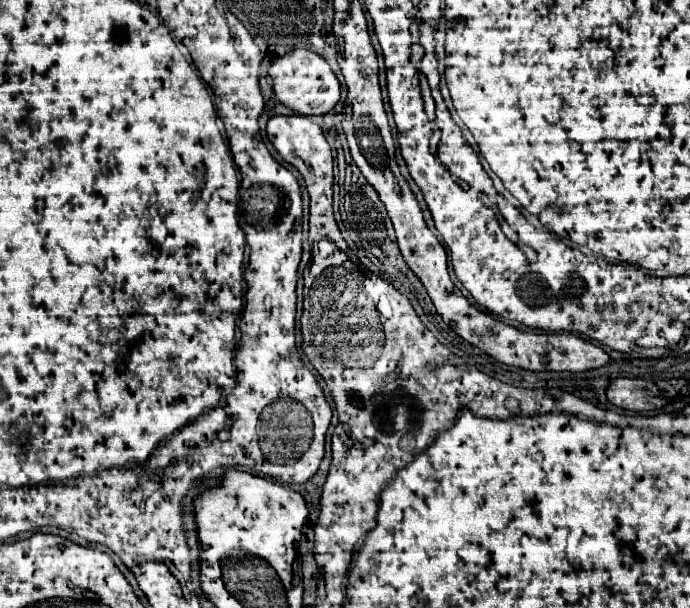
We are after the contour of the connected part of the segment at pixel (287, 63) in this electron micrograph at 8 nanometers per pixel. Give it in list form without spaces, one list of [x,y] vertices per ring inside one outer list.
[[[295,49],[273,61],[269,67],[269,77],[273,79],[273,89],[277,99],[295,113],[301,115],[325,115],[340,99],[341,84],[328,63],[316,53],[307,49]]]

